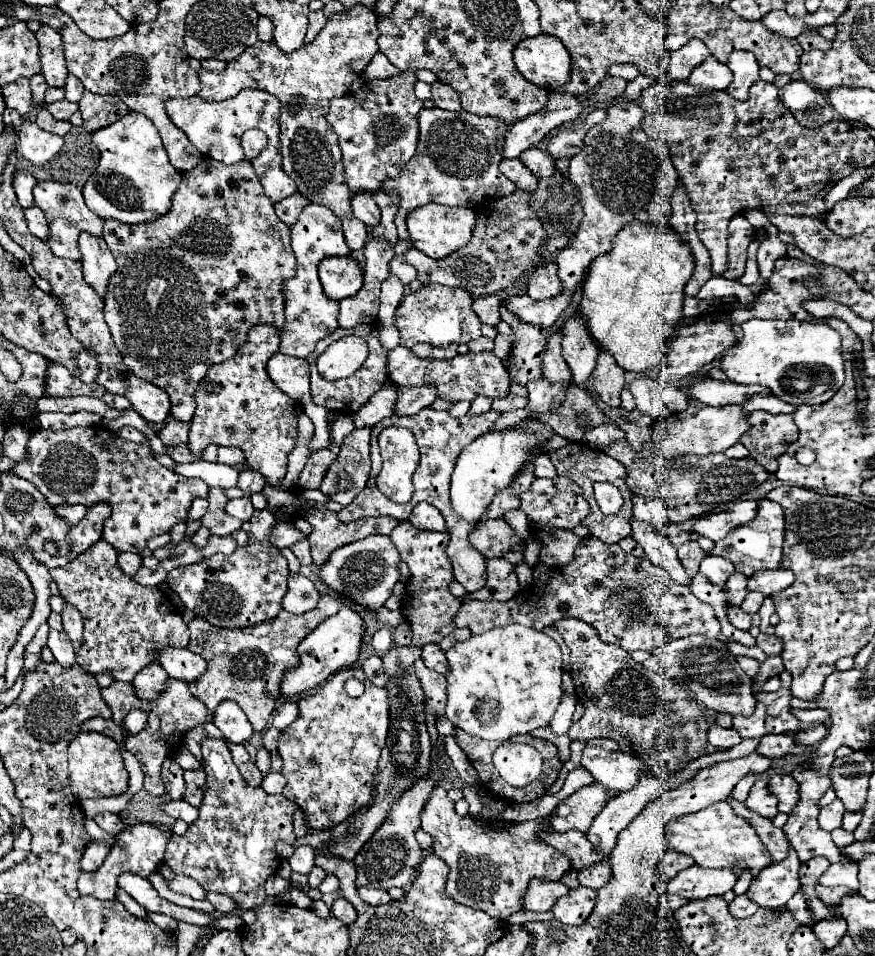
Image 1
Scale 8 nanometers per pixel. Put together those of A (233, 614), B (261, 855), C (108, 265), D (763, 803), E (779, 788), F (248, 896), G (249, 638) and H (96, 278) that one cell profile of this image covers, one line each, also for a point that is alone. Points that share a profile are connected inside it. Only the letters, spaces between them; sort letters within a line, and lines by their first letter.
A
B F
C H
D
E
G

